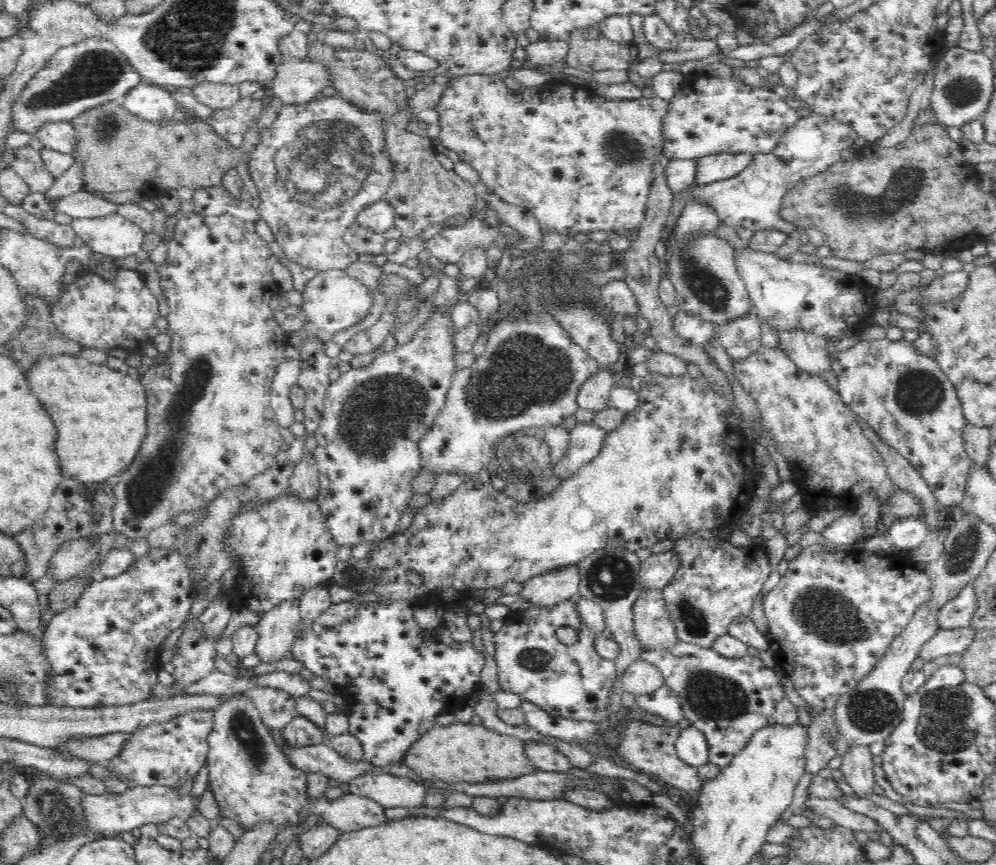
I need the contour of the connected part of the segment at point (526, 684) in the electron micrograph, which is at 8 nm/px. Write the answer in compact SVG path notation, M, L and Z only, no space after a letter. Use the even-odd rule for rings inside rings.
M570 600L547 608L510 611L503 626L492 636L499 688L517 694L551 715L607 725L608 720L618 718L621 708L621 705L612 707L618 667L615 660L602 658L598 653L595 637L582 624ZM564 626L576 632L576 640L570 644L564 644L556 636Z

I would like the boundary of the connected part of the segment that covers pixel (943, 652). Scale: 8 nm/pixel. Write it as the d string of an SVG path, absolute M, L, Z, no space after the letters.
M958 628L956 630L939 629L934 638L931 638L919 648L915 658L928 663L936 660L936 658L942 658L942 656L962 654L970 639L971 630L969 628Z

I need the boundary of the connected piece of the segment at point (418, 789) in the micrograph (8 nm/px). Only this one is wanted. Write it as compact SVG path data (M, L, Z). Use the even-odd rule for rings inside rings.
M386 769L352 780L349 790L352 794L378 802L384 808L426 808L425 786L409 778L392 775Z

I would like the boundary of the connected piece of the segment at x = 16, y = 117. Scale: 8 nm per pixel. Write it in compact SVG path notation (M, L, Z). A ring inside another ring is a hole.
M102 35L80 39L79 42L58 50L58 53L46 62L46 66L38 70L16 95L14 102L10 105L11 132L35 137L44 126L58 122L68 124L86 111L124 96L130 87L142 81L141 76L128 63L126 56L121 54L112 39Z

